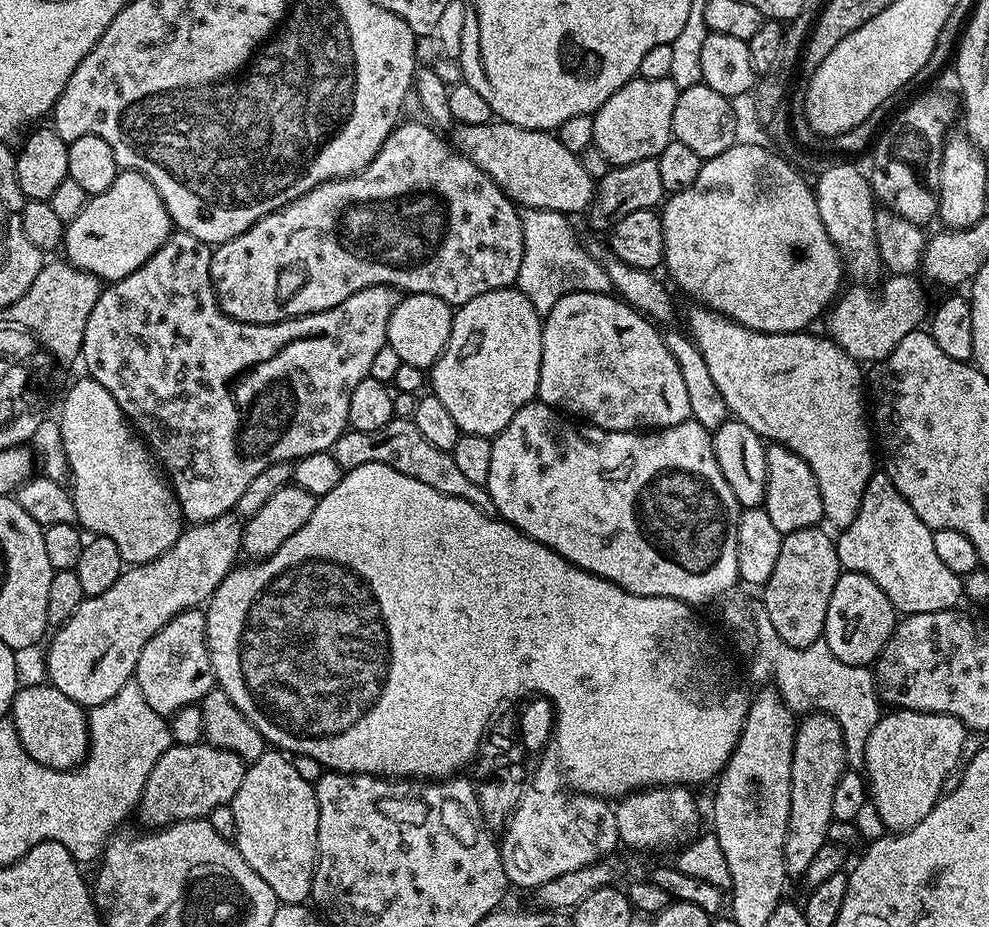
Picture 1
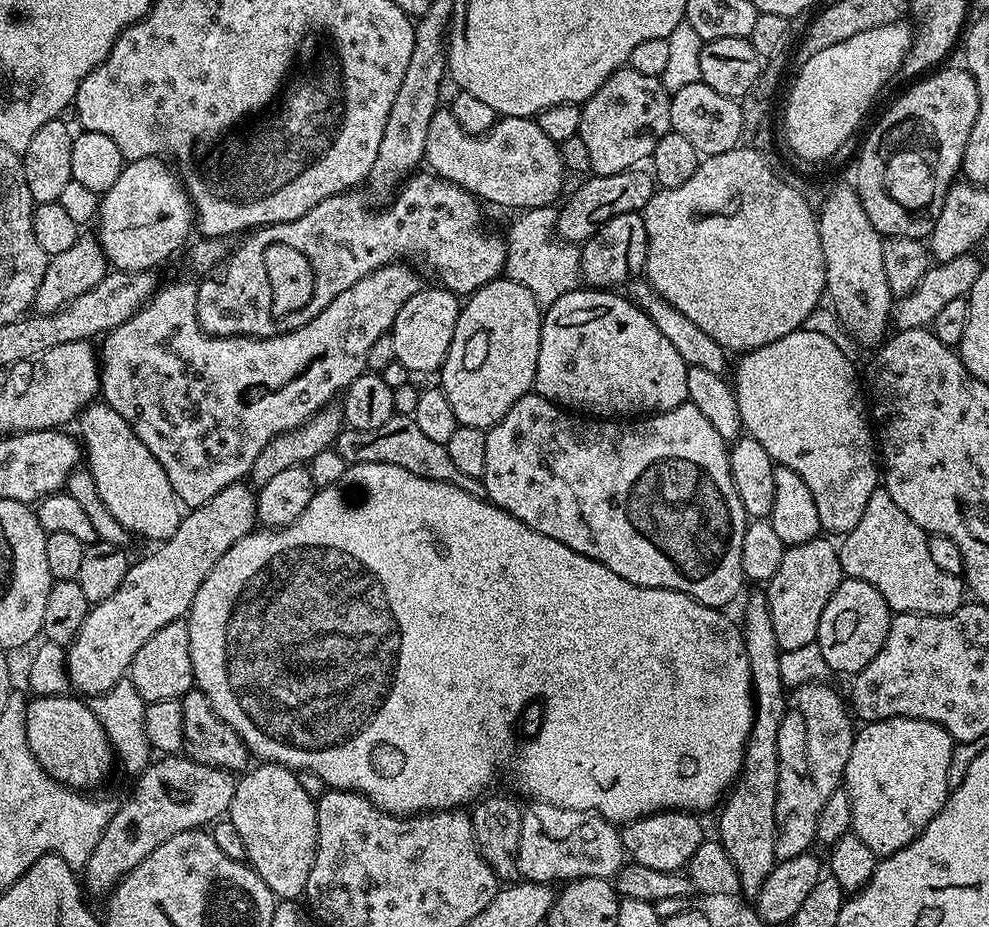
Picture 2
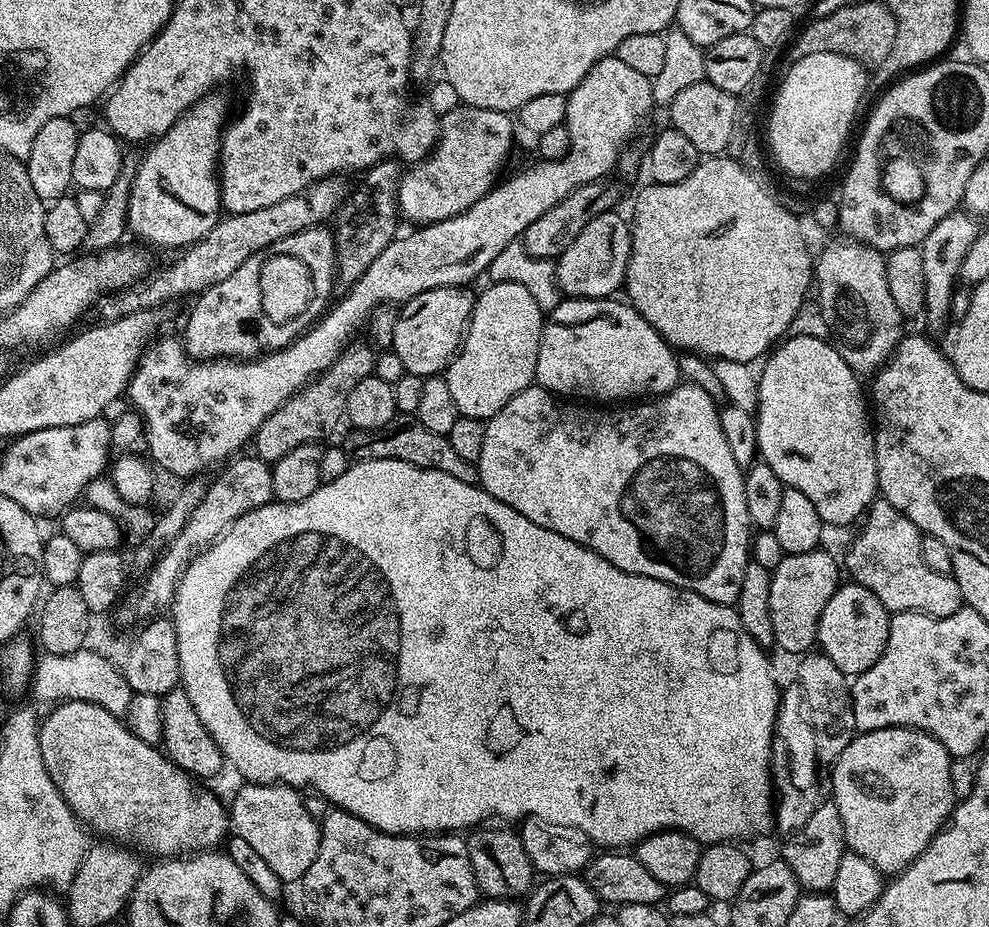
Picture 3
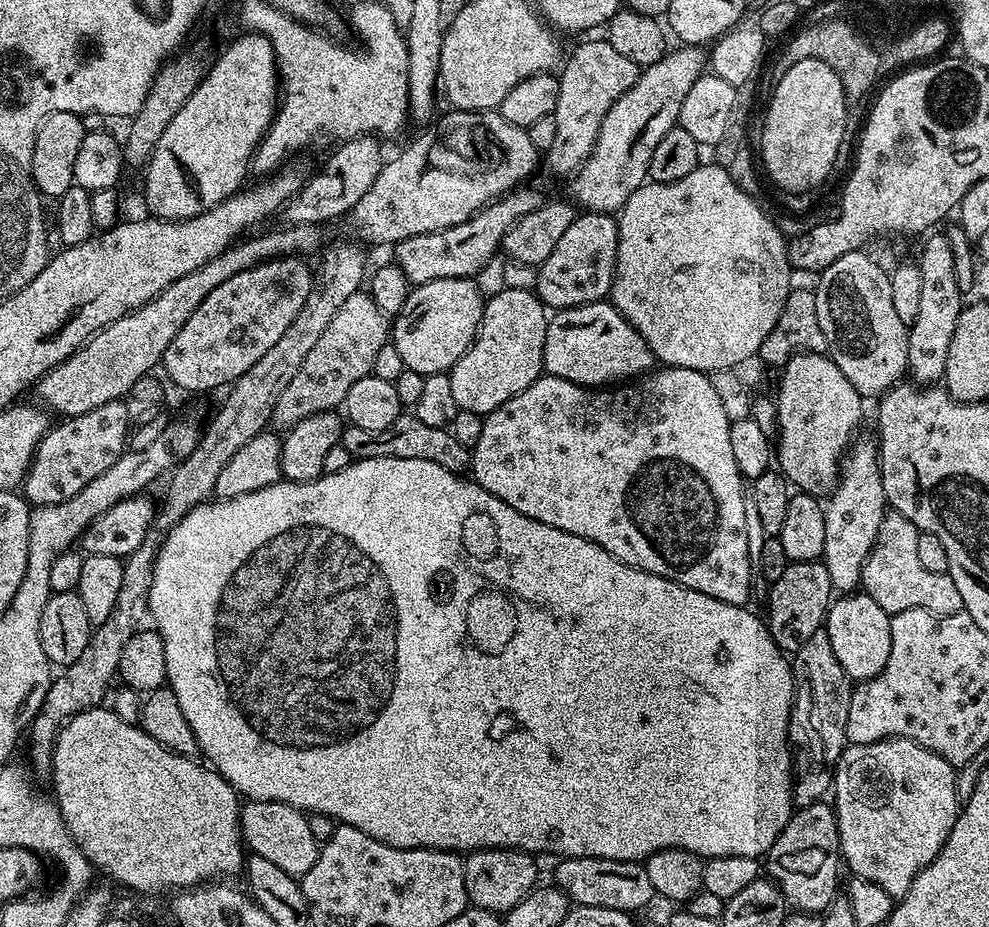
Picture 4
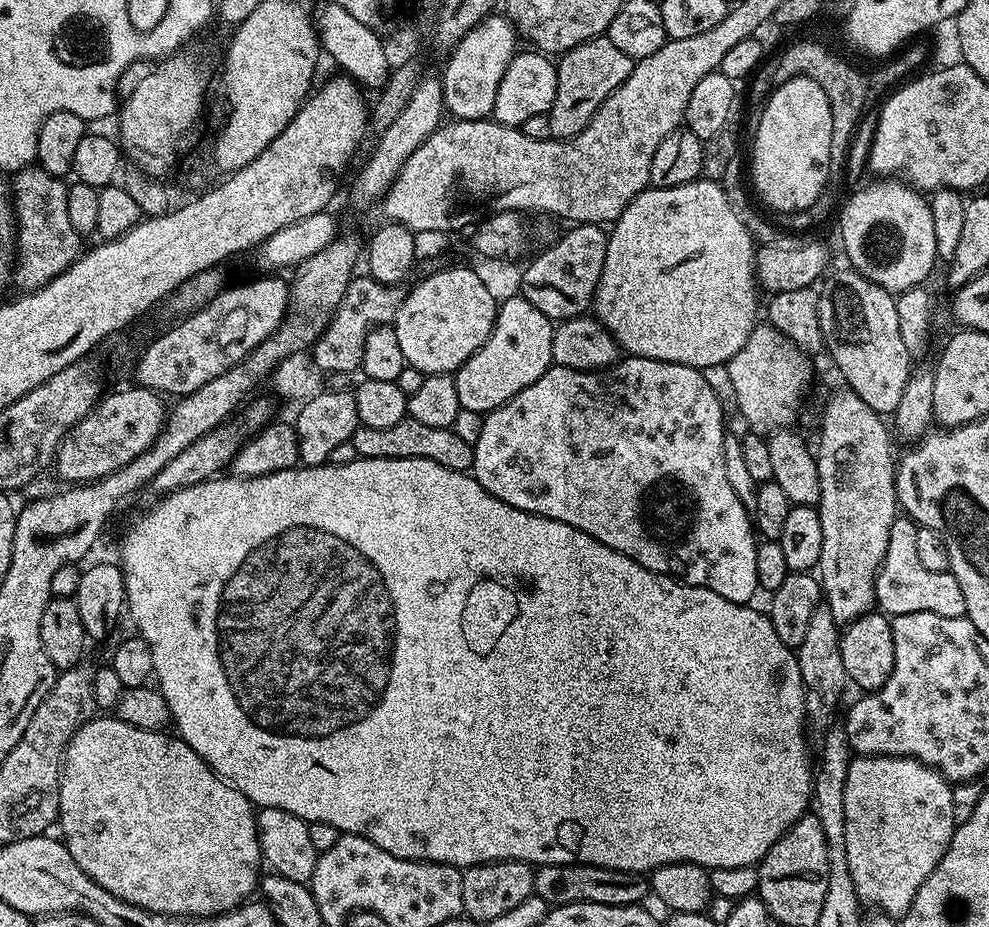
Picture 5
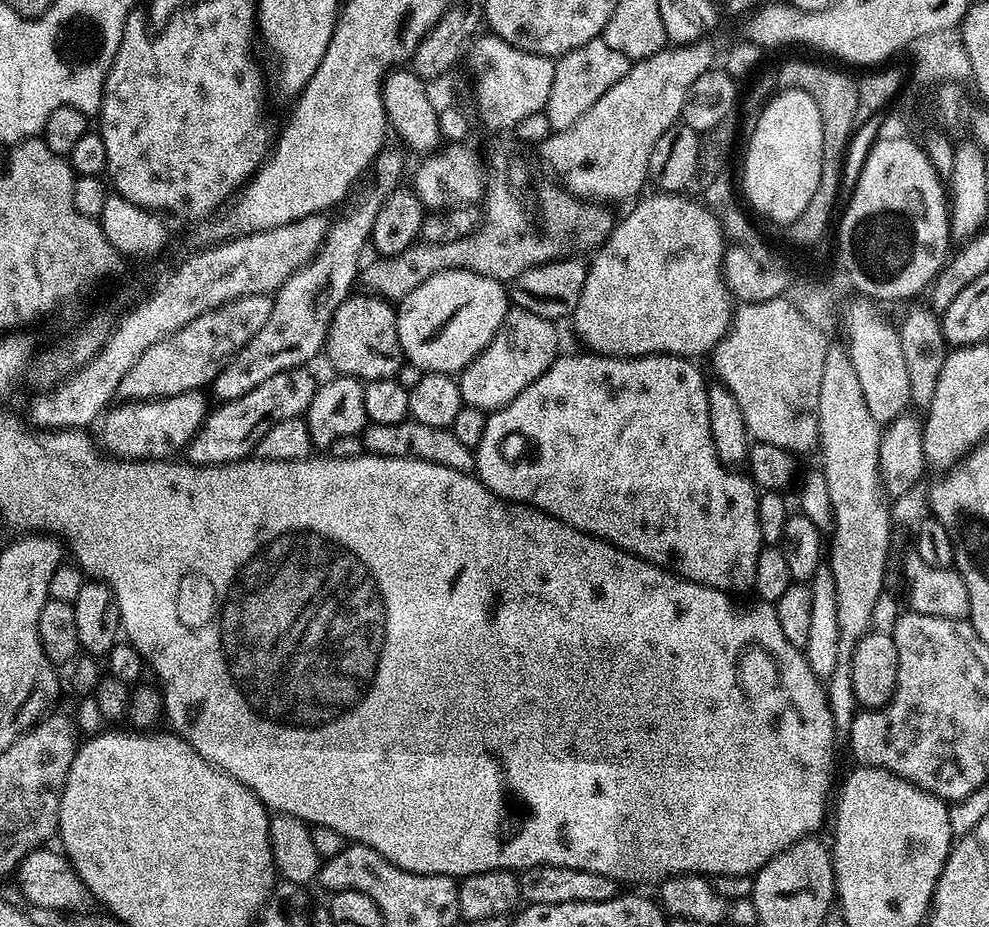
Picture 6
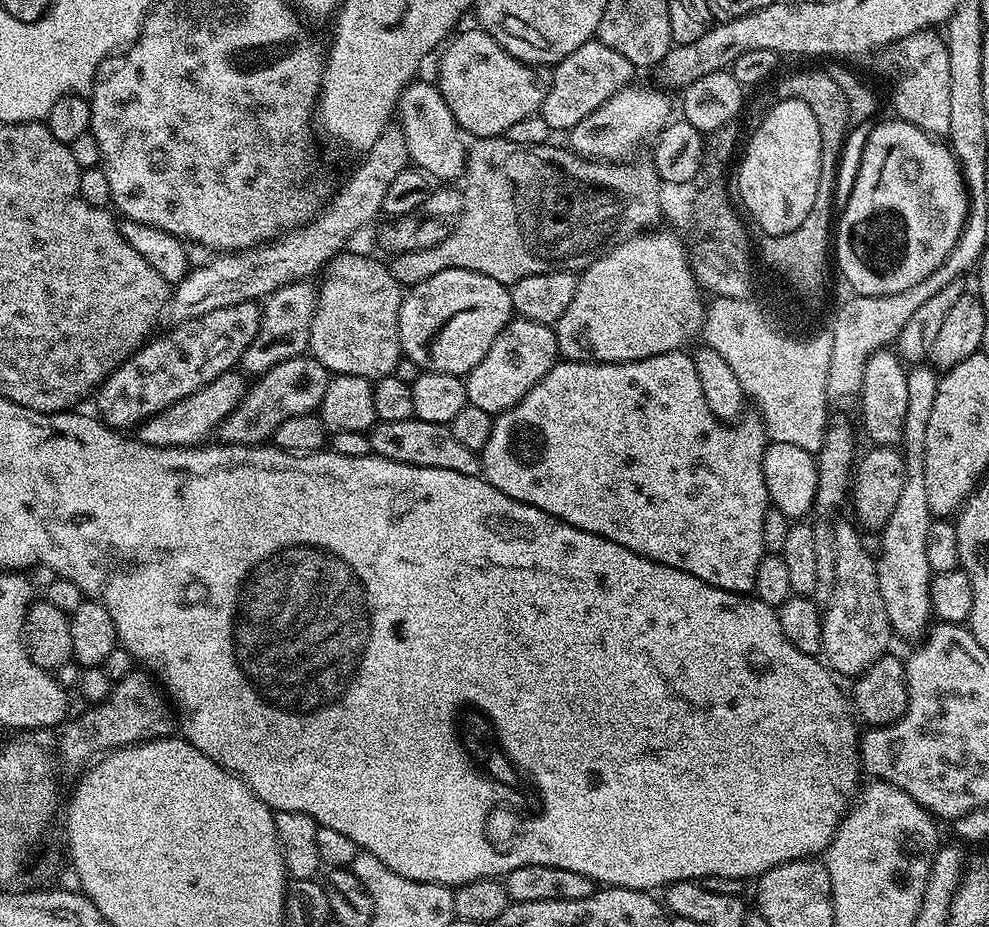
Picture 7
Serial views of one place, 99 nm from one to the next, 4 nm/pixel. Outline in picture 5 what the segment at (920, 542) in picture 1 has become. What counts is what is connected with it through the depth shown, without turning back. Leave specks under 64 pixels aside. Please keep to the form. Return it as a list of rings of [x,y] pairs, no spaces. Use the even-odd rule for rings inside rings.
[[[907,514],[897,515],[894,526],[890,526],[890,546],[886,546],[886,558],[882,558],[880,568],[876,572],[876,602],[875,607],[885,616],[901,616],[902,614],[942,614],[946,618],[958,618],[966,613],[966,598],[962,595],[962,586],[958,586],[958,578],[952,576],[951,571],[925,570],[920,565],[920,559],[914,547],[914,534],[917,530],[916,521]]]

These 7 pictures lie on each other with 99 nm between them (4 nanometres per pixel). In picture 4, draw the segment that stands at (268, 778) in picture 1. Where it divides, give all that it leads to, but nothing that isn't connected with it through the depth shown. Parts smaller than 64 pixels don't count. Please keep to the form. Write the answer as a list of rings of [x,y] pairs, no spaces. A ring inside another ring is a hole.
[[[249,800],[240,810],[240,835],[251,855],[261,856],[294,877],[305,876],[320,853],[312,824],[301,809],[282,802]]]

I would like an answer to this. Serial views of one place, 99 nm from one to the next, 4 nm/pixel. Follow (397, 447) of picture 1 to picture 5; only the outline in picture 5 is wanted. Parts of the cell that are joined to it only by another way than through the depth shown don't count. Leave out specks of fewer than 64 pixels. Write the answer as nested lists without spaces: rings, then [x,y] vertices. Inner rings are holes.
[[[410,418],[396,423],[395,426],[386,426],[382,430],[378,430],[374,426],[361,426],[352,435],[351,441],[357,457],[365,460],[370,458],[426,458],[438,462],[438,466],[446,466],[450,470],[459,472],[468,472],[474,462],[473,445],[462,442],[462,438],[458,438],[458,434],[454,434],[451,428],[426,426],[424,423],[414,422]]]

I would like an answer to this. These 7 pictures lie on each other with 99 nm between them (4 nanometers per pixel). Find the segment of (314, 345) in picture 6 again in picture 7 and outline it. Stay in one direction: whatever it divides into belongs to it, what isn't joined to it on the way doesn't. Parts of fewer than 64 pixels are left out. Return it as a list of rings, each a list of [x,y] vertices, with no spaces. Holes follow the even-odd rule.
[[[311,279],[295,280],[292,284],[282,286],[263,301],[258,334],[254,334],[254,342],[246,346],[239,362],[239,367],[249,377],[259,378],[274,366],[308,352],[310,326],[318,295],[317,285],[312,283]]]

